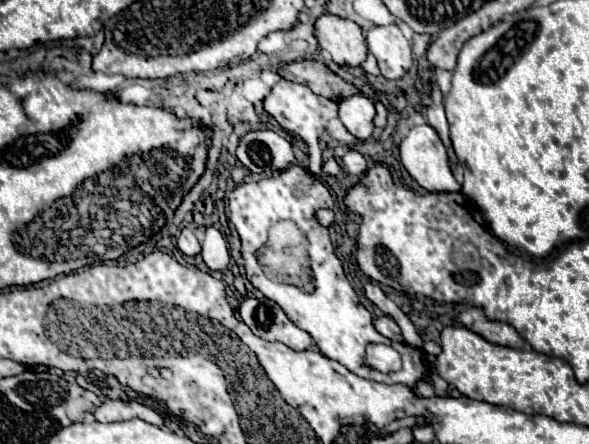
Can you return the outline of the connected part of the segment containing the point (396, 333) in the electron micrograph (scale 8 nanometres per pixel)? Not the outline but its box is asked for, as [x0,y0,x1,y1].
[374,315,402,341]

